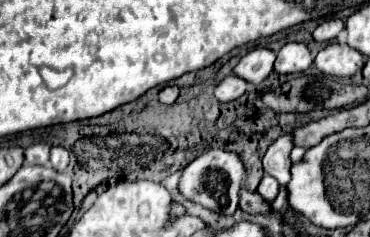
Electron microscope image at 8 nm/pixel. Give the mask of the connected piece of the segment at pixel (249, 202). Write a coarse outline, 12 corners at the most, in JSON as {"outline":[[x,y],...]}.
{"outline":[[242,190],[240,208],[248,214],[272,214],[272,202]]}

